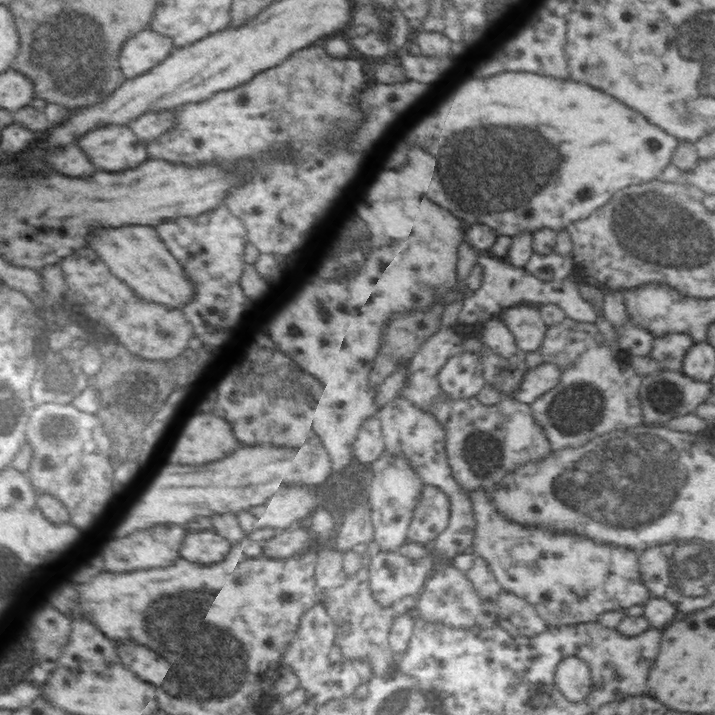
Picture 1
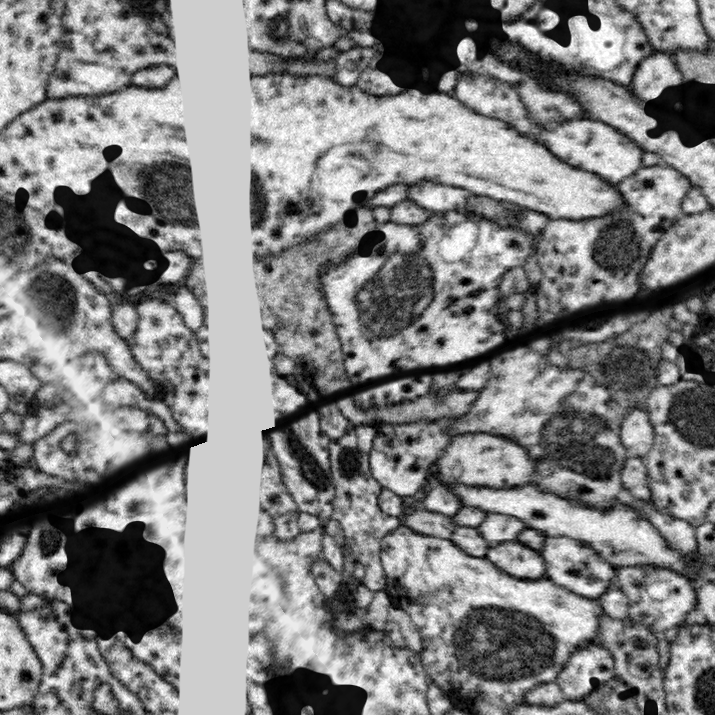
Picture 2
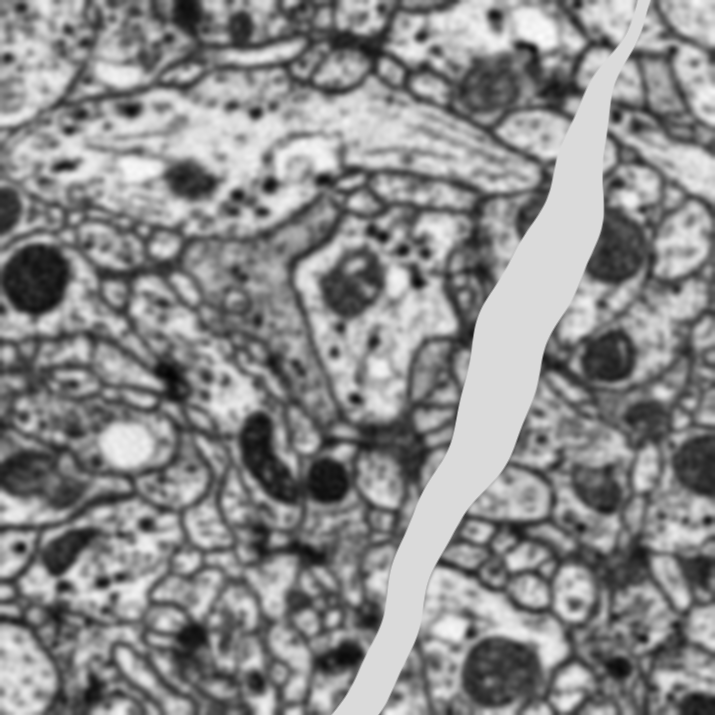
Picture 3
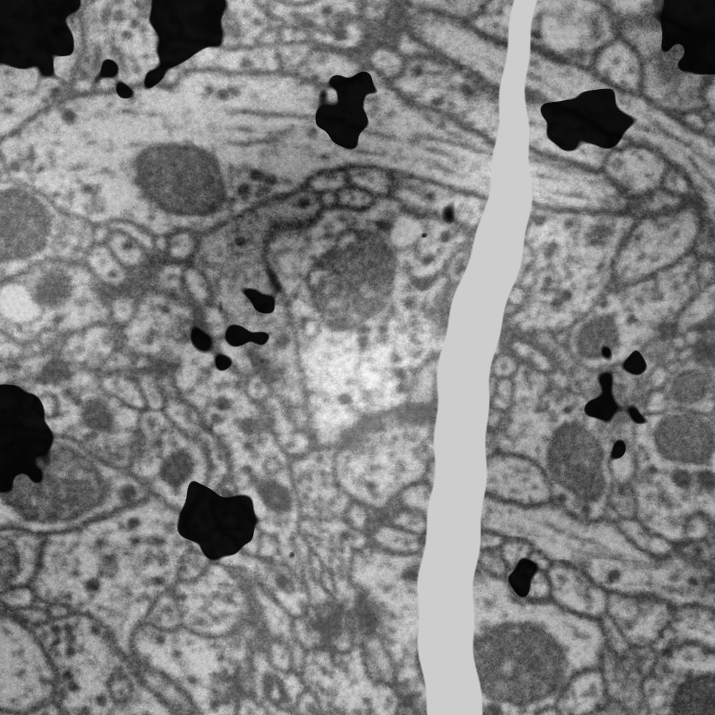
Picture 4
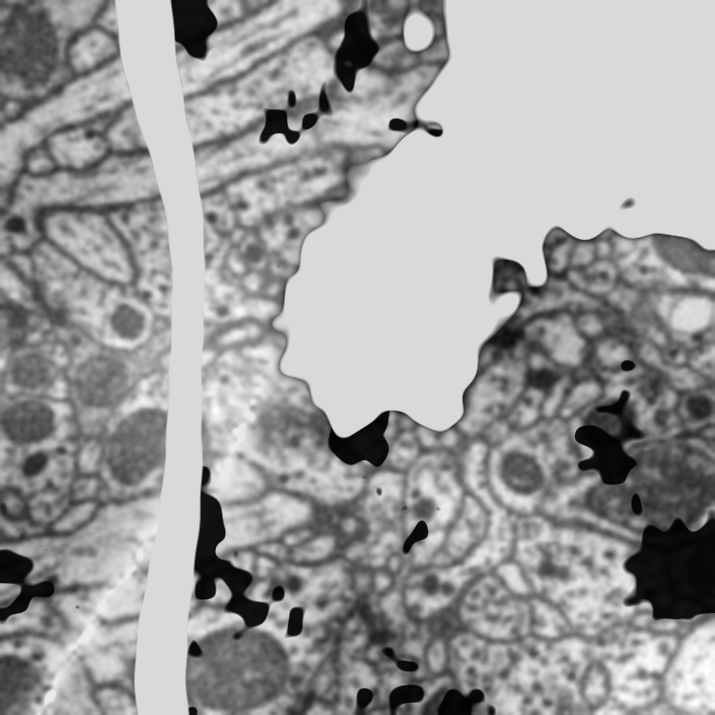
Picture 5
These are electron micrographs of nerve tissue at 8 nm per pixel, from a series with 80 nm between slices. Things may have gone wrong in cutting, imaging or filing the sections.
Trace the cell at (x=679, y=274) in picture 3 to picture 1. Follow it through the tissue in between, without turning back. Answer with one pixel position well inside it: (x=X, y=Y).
(x=137, y=255)

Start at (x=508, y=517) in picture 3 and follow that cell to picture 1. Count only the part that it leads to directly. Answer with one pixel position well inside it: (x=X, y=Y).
(x=192, y=438)

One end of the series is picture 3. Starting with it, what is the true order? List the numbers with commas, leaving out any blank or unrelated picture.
3, 2, 4, 5, 1

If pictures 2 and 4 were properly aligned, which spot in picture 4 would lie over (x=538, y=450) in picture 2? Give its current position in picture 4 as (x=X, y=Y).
(x=549, y=474)

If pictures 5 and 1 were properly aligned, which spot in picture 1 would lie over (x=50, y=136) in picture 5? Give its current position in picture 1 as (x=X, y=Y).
(x=92, y=144)

